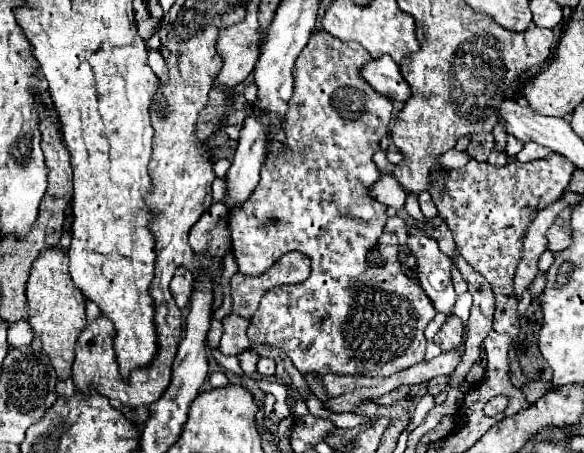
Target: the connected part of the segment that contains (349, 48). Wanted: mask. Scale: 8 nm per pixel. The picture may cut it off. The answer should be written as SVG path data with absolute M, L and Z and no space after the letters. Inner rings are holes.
M324 31L312 33L308 45L296 59L294 95L282 123L288 153L270 153L254 193L232 209L228 221L232 255L240 273L260 275L288 251L302 251L312 261L312 271L306 281L266 291L248 327L250 341L280 347L298 371L372 377L394 375L424 361L424 329L436 317L434 303L422 291L418 279L408 277L400 261L388 263L378 253L378 237L384 233L388 215L386 205L370 197L370 187L382 175L372 157L380 149L380 139L388 133L392 101L374 91L360 75L362 67L370 61L372 55L358 43L344 43Z

